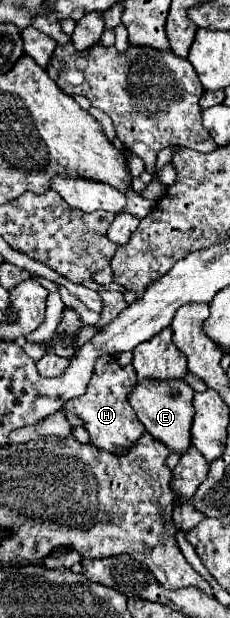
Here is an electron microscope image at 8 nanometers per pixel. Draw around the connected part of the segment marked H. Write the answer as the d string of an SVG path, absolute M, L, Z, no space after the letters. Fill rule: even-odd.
M101 356L101 360L97 360L95 364L95 374L89 382L87 392L81 398L69 400L69 404L65 404L65 410L73 412L85 422L85 430L91 434L91 444L95 444L101 450L123 456L145 434L143 424L137 420L137 414L133 412L127 400L135 384L137 384L137 376L131 364L123 368L115 364L113 356Z

